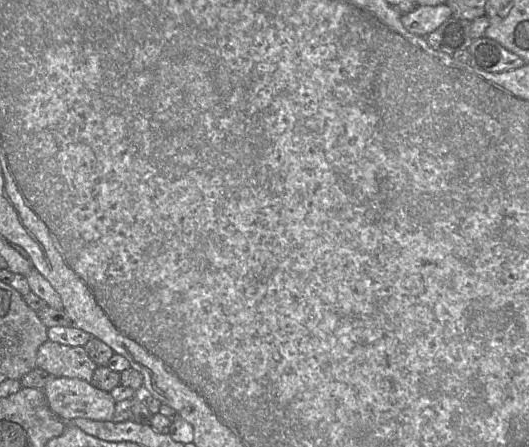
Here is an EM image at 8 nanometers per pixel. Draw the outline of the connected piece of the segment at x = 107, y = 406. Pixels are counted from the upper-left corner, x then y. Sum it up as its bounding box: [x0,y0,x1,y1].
[43,377,116,422]

